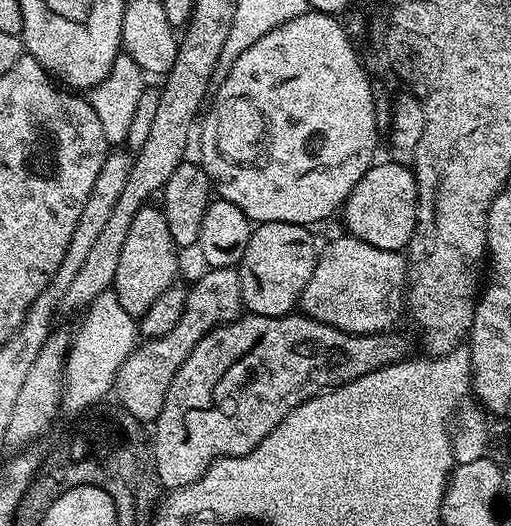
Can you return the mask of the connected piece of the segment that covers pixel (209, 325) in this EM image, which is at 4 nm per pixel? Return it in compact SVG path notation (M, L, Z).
M213 267L204 272L204 275L195 284L190 284L185 301L185 313L181 313L181 321L177 321L177 325L173 325L173 329L169 329L169 333L156 339L140 342L135 350L129 353L129 357L121 365L119 374L115 376L113 391L116 396L119 394L118 406L123 407L133 418L144 425L154 424L155 418L161 413L161 409L165 405L165 397L169 393L169 385L173 381L177 369L181 369L185 357L189 357L189 353L193 353L197 341L201 341L201 337L209 334L214 327L220 327L223 323L232 323L233 320L244 314L245 308L238 270L233 267Z

